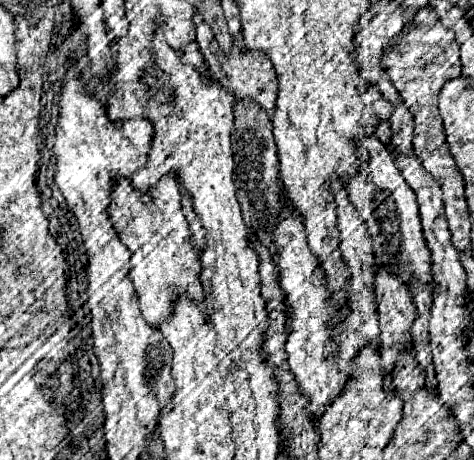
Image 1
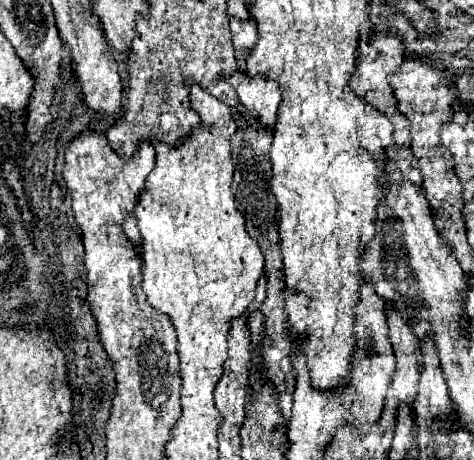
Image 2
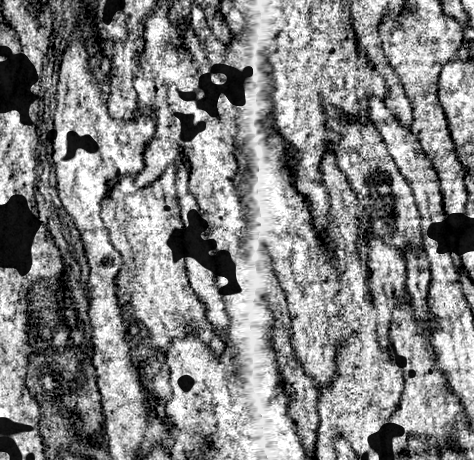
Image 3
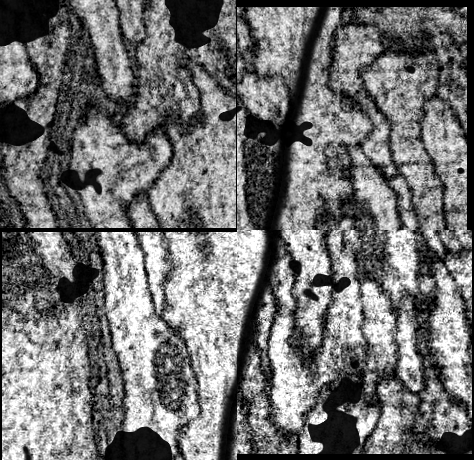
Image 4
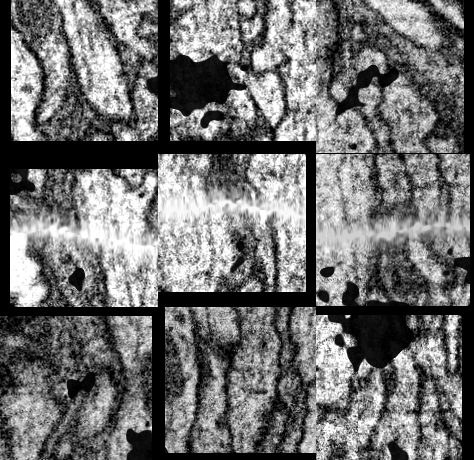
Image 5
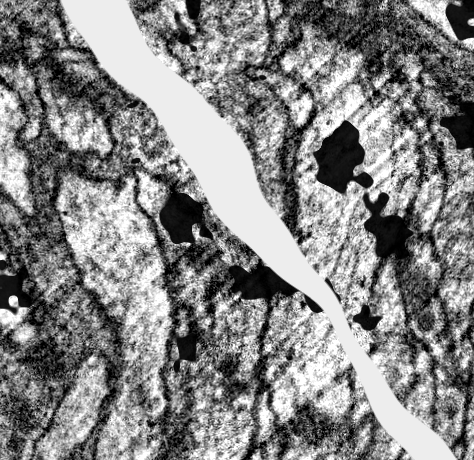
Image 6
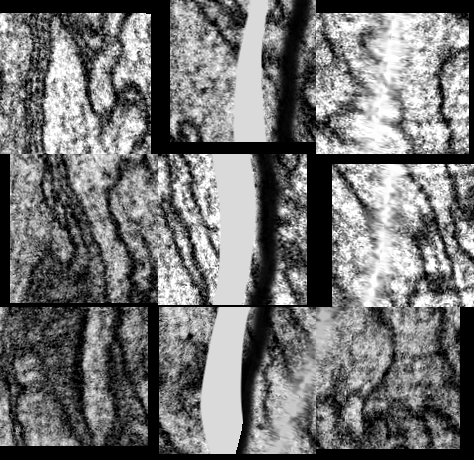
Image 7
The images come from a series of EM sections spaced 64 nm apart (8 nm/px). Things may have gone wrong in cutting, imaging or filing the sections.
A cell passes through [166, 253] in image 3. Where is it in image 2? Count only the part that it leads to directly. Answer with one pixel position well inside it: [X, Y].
[133, 232]

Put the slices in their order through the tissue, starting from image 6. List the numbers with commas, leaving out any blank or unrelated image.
6, 5, 2, 4, 1, 3, 7

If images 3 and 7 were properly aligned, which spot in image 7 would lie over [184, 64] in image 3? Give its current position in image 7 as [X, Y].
[189, 54]

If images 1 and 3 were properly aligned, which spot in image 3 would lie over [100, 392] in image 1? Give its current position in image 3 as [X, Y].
[101, 401]

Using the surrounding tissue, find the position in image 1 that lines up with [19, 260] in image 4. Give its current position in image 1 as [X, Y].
[1, 255]

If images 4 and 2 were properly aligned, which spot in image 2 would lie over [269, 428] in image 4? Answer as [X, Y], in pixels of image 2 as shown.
[290, 438]

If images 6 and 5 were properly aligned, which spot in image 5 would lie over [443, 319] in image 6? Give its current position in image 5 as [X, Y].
[432, 330]

